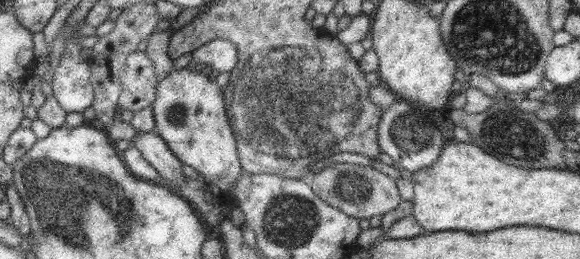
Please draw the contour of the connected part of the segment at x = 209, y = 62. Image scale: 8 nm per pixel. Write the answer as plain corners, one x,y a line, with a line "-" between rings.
216,38
194,50
192,65
201,64
207,70
231,72
238,63
238,50
234,42

